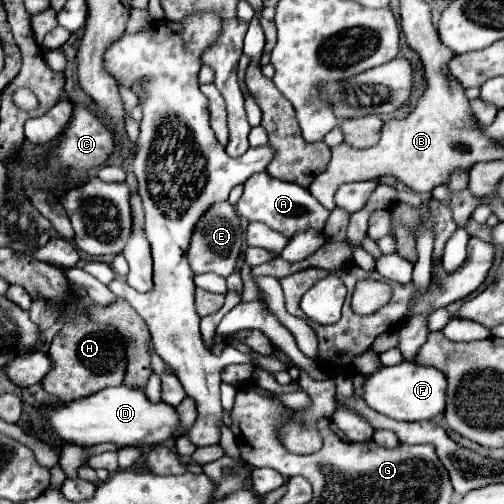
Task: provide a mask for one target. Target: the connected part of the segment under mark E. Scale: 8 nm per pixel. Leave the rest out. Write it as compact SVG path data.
M224 200L224 202L216 202L212 204L198 220L192 238L190 238L190 246L188 246L188 262L194 274L204 274L204 272L214 272L220 276L230 276L234 272L234 264L236 258L240 256L244 246L244 228L242 228L242 218L238 216L238 212L234 210L234 206Z

